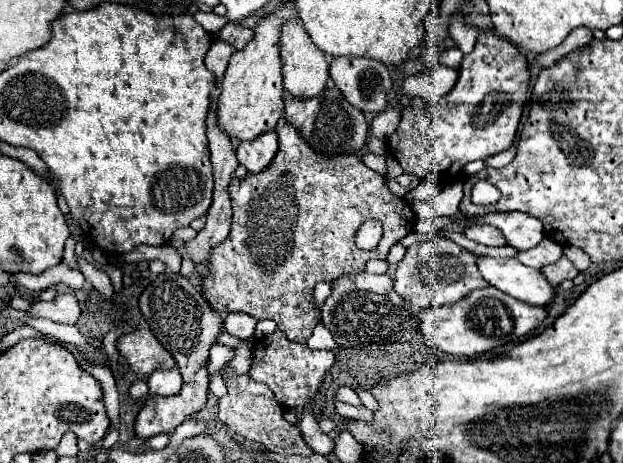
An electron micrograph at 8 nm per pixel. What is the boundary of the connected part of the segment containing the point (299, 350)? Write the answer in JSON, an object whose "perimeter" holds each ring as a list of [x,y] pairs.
{"perimeter":[[[275,330],[271,336],[265,336],[253,344],[253,364],[249,376],[267,384],[283,408],[303,408],[317,396],[323,378],[334,362],[332,352],[311,350],[307,344],[291,342],[281,330]]]}

